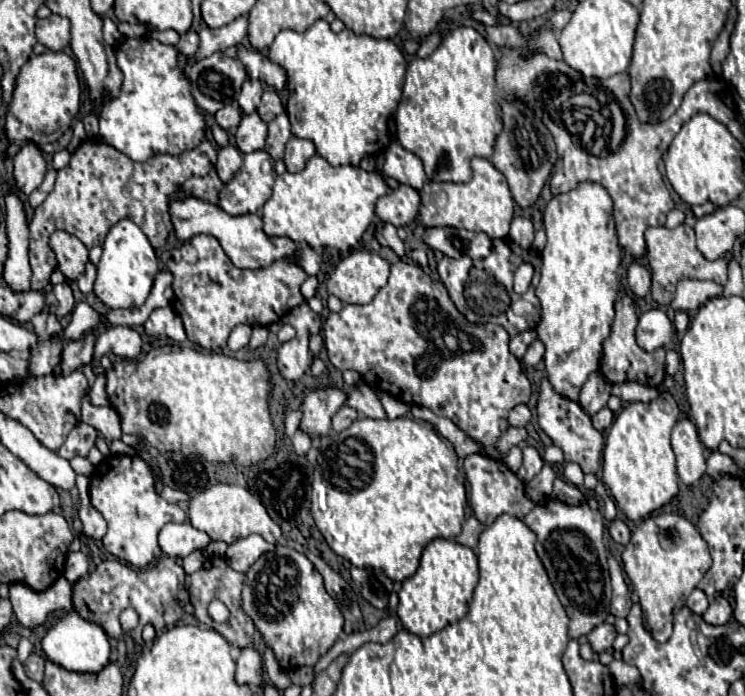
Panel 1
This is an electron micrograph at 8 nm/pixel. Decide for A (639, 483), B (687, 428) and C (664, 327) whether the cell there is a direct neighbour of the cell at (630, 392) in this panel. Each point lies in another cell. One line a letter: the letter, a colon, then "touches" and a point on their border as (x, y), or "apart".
A: touches (643, 401)
B: apart
C: apart

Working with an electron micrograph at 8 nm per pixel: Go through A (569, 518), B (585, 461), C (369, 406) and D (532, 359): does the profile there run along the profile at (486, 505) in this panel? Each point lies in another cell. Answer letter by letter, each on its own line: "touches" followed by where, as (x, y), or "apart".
A: touches (528, 512)
B: apart
C: apart
D: apart

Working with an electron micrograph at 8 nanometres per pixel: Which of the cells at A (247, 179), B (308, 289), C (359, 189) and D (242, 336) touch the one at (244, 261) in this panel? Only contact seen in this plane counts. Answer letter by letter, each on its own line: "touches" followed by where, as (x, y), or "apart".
A: touches (234, 215)
B: apart
C: touches (275, 236)
D: apart

